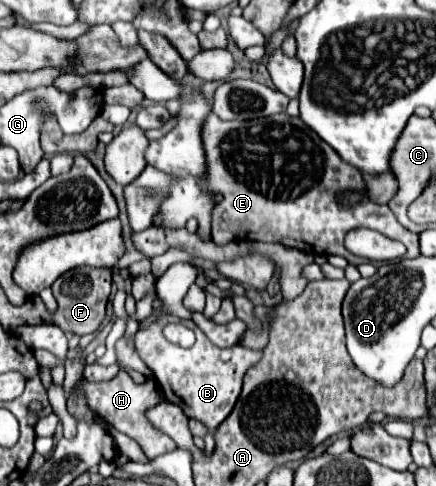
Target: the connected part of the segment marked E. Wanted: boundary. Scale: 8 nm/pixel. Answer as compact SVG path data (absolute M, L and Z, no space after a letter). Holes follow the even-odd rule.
M282 112L282 114L276 114L276 116L268 116L268 118L256 118L254 122L252 122L252 120L246 120L246 122L230 120L230 122L226 122L226 120L220 120L218 116L212 114L210 120L206 120L206 132L202 132L202 138L204 138L204 144L206 144L206 160L208 160L208 182L210 182L210 188L216 186L216 190L220 190L218 194L222 194L222 202L220 202L220 204L214 208L214 212L212 212L212 240L214 240L214 244L224 246L224 244L236 242L236 240L278 242L278 244L284 244L284 246L290 246L290 248L298 248L298 250L308 252L308 254L314 254L314 256L340 254L340 256L344 256L350 264L360 266L360 264L366 262L366 260L362 260L362 258L358 258L356 254L352 254L350 250L346 250L344 238L346 238L346 234L348 234L350 230L364 226L364 228L372 228L372 230L376 230L376 232L380 232L380 234L384 234L384 236L388 236L388 238L392 238L392 240L400 240L400 242L406 246L406 250L408 250L408 252L406 252L406 258L416 258L416 256L420 256L420 252L418 252L418 234L414 234L414 232L402 228L402 224L398 224L398 220L396 220L395 215L387 205L379 205L372 202L372 200L368 198L368 194L366 194L366 182L364 182L362 174L360 174L356 168L350 168L350 164L342 164L342 158L334 152L334 148L330 148L324 140L318 140L318 134L312 132L312 128L308 128L300 118L292 118L292 116L288 116L288 114ZM346 190L360 192L362 198L360 198L358 202L354 202L354 204L344 206L342 200L340 200L340 196L342 196Z

